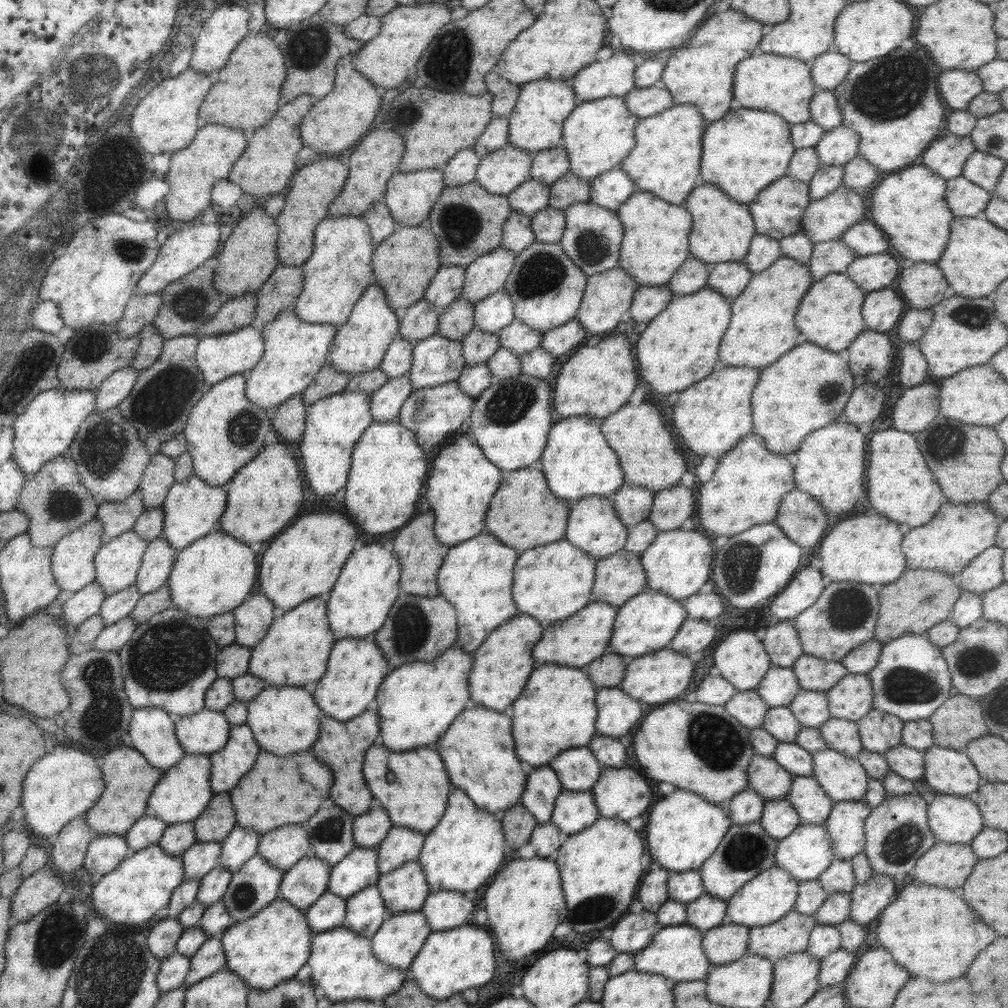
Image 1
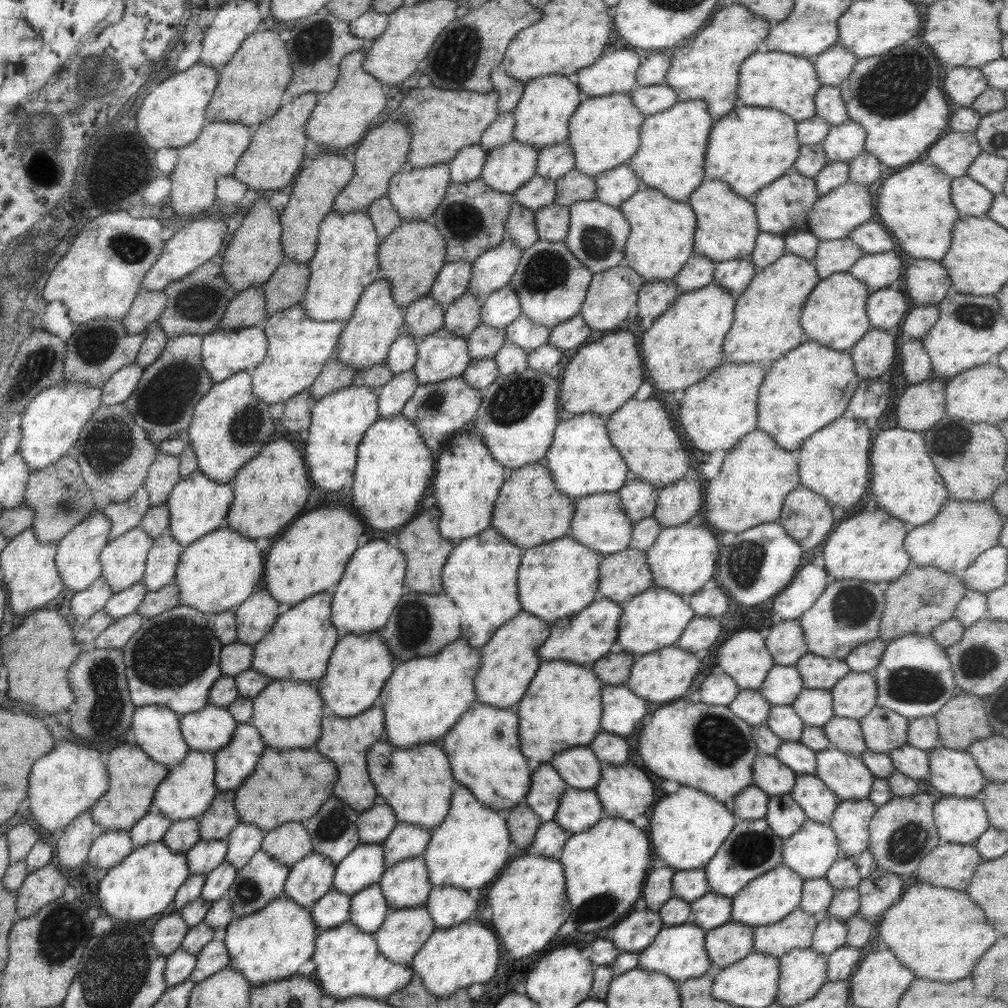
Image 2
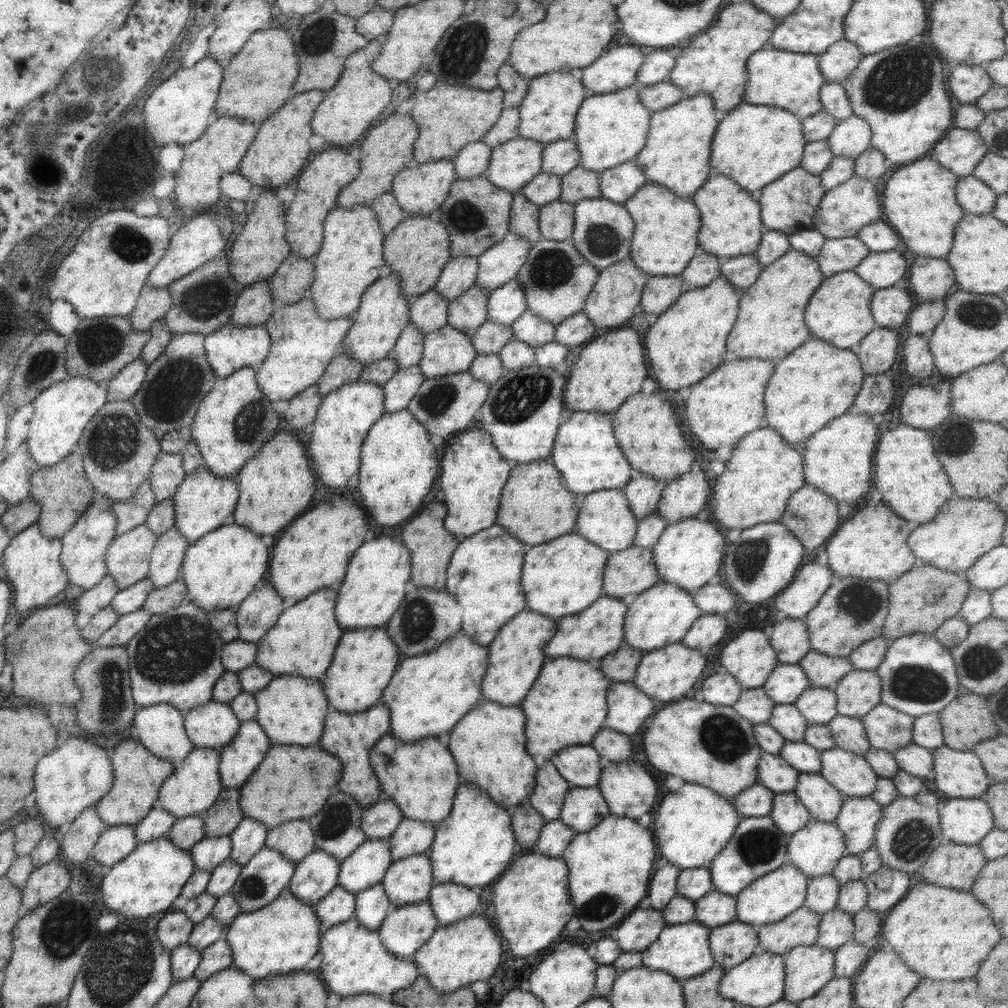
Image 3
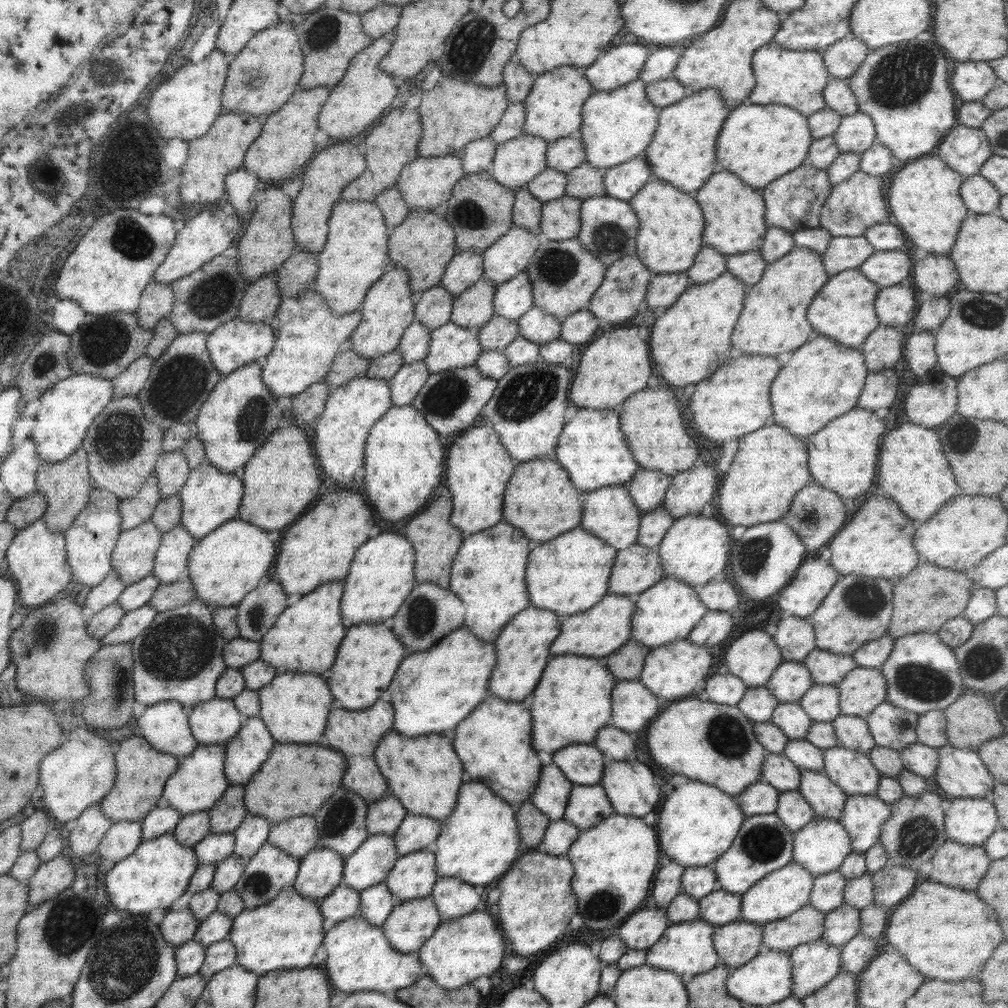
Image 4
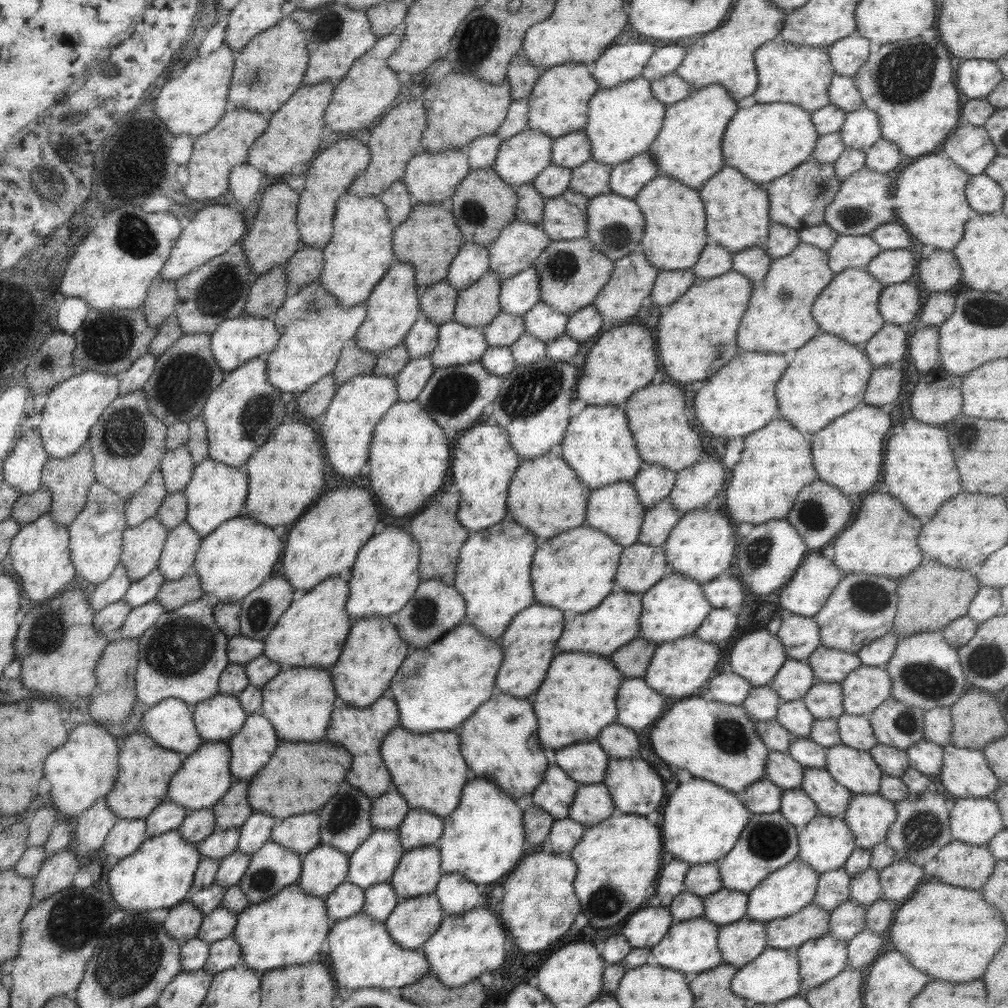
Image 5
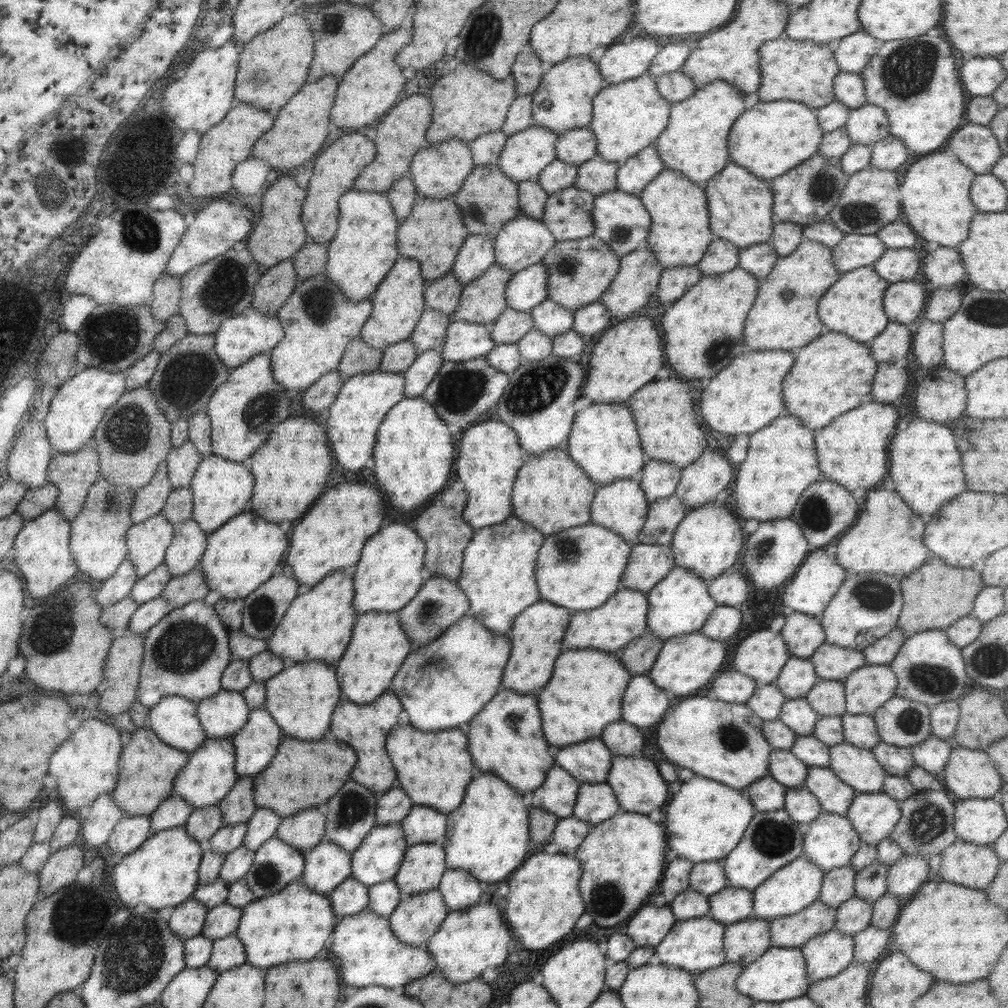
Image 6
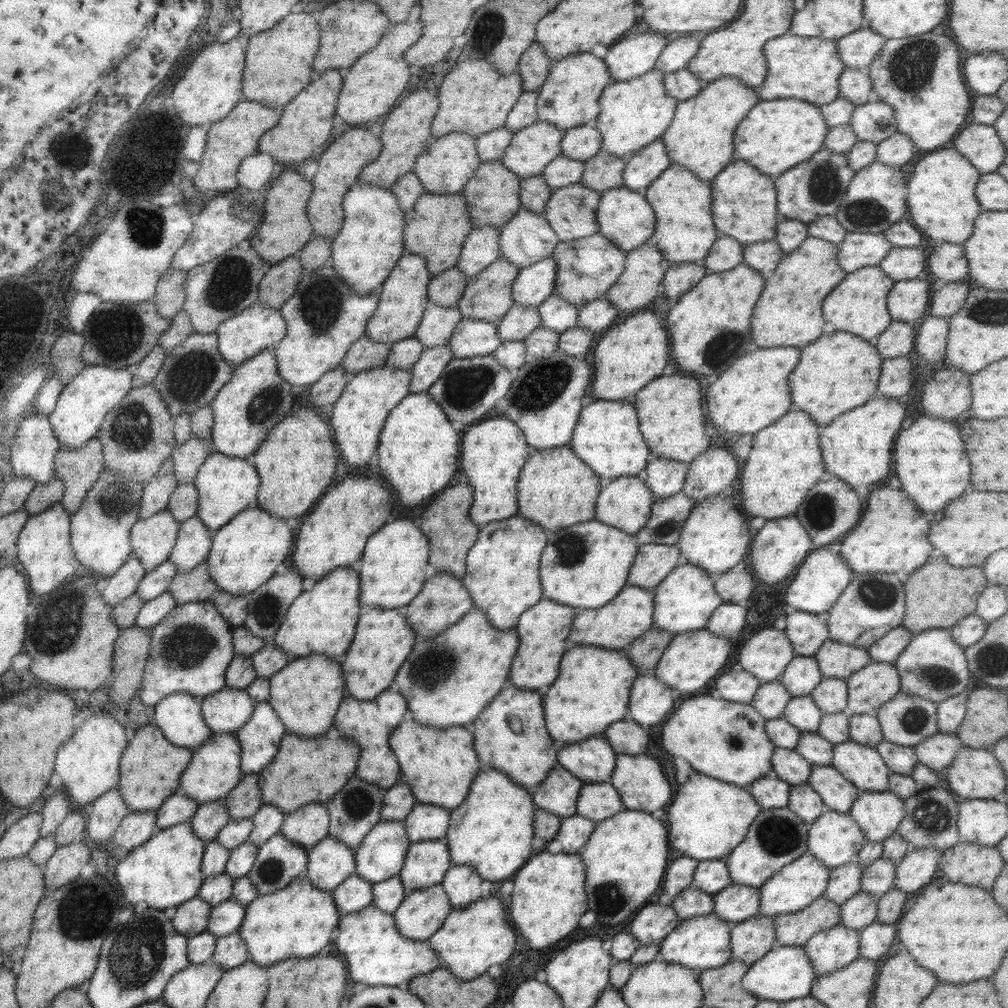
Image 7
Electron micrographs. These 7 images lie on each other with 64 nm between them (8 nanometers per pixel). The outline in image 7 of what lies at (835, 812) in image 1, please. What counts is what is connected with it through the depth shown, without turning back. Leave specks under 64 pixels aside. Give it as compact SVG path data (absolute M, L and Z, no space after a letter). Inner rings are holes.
M867 792L857 795L848 814L861 830L866 842L881 842L891 836L903 818L903 800L891 792Z

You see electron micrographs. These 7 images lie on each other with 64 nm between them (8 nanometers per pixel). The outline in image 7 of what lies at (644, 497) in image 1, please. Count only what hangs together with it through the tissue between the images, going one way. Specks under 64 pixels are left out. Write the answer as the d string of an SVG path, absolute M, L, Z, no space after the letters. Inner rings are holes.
M651 457L641 474L644 486L653 500L668 498L680 491L685 483L687 465L668 459Z

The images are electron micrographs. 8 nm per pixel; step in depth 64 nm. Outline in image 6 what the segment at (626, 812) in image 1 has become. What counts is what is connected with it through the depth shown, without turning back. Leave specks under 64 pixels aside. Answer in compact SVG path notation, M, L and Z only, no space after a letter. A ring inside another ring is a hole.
M612 756L605 783L611 788L620 811L647 815L654 808L659 809L667 798L665 782L655 768L655 764L645 758Z

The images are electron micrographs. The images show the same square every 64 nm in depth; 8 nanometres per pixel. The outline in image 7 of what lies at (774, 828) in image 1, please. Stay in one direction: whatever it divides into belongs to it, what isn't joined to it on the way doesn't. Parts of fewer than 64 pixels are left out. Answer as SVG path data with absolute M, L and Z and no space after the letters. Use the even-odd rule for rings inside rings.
M792 785L789 789L789 796L787 799L787 808L805 824L812 823L823 811L827 810L825 804L821 802L819 794L807 786Z

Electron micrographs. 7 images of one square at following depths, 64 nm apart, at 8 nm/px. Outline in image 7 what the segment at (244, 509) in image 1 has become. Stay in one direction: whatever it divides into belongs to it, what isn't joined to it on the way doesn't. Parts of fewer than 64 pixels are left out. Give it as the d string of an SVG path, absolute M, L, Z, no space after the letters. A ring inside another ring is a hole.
M301 407L298 409L297 414L287 415L285 418L281 419L275 427L268 431L267 438L255 449L255 453L249 457L249 464L253 466L255 473L259 476L259 485L254 501L255 506L261 508L263 512L267 512L269 516L273 516L273 518L283 518L283 520L287 520L287 518L296 518L297 516L301 516L301 514L305 514L305 512L320 499L324 492L327 491L327 486L329 486L329 482L331 482L331 476L333 476L333 472L335 472L335 456L337 456L337 453L334 448L334 443L332 442L328 424L320 419L320 416L316 414L313 408Z

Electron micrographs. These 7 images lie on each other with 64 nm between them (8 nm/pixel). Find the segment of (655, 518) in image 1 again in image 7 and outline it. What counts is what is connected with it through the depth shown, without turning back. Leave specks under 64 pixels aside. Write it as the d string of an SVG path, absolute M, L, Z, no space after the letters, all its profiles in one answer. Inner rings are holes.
M721 442L711 446L687 465L685 483L679 492L694 503L716 496L723 488L736 483L737 458Z

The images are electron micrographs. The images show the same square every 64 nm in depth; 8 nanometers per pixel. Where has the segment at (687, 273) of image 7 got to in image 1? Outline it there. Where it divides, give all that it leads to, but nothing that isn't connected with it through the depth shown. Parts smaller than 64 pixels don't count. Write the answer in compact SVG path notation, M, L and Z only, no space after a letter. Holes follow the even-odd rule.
M638 286L629 303L629 316L631 320L649 322L655 315L659 314L667 303L673 298L669 286Z

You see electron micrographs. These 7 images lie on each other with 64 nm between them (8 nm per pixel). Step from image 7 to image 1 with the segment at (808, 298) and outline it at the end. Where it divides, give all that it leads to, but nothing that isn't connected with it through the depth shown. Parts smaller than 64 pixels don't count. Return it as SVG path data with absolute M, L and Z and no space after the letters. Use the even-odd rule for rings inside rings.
M779 257L765 270L752 273L743 290L731 301L731 318L727 323L727 330L721 335L717 349L717 360L720 366L739 366L739 368L755 368L763 370L765 366L773 364L782 354L803 343L804 336L795 328L795 309L803 297L803 293L813 284L809 276L809 268L805 264L799 264L791 258Z

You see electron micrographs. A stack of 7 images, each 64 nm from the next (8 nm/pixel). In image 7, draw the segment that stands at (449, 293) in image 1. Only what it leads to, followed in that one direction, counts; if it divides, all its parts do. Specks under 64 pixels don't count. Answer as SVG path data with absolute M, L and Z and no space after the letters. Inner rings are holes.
M490 227L472 229L463 239L455 268L463 272L465 278L469 279L479 274L483 268L487 268L491 262L497 260L499 256L498 230Z

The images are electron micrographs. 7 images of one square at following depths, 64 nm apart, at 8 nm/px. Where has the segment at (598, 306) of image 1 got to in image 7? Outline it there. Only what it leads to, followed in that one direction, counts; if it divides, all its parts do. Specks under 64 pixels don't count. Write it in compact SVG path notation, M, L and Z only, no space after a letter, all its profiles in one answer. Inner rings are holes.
M646 241L641 246L625 253L623 271L601 297L605 298L609 304L613 304L617 312L636 312L641 306L649 304L655 298L657 291L661 290L661 279L663 279L667 267L669 267L669 262L661 256L661 252L649 241Z

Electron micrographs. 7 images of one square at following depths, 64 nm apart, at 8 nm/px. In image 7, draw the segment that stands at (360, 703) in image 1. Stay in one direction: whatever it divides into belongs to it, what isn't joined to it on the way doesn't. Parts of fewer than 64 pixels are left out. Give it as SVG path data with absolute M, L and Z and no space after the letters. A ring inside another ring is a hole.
M364 608L360 611L355 634L342 658L341 678L345 682L345 695L355 701L371 701L377 694L387 689L396 670L409 654L415 634L407 626L403 614L397 609Z

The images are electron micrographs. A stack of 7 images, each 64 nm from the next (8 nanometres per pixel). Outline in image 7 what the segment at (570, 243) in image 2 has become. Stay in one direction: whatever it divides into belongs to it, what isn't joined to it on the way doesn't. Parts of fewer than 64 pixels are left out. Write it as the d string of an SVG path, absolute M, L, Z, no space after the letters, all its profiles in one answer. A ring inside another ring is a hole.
M613 188L600 193L599 203L595 209L597 233L607 238L621 252L629 252L647 241L654 230L655 216L651 206L645 202L645 196L629 188Z

